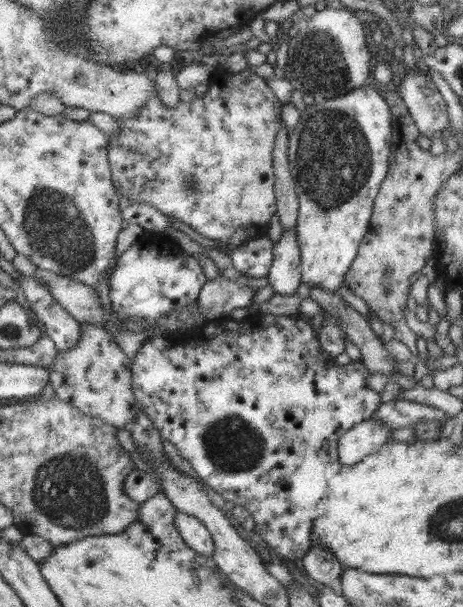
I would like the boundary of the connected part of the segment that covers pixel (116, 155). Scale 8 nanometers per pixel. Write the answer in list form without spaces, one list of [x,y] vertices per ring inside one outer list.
[[[248,68],[242,70],[239,74],[235,74],[235,76],[229,76],[229,78],[231,78],[233,82],[229,82],[227,86],[211,84],[206,95],[193,98],[191,103],[180,100],[173,108],[167,108],[163,102],[161,102],[161,99],[157,96],[153,96],[153,98],[149,99],[144,106],[140,108],[136,117],[132,119],[117,118],[120,131],[116,135],[109,136],[109,134],[106,134],[108,139],[108,145],[106,146],[108,149],[108,161],[112,181],[118,194],[124,194],[127,198],[138,200],[138,202],[148,202],[165,216],[181,220],[183,224],[187,224],[187,226],[199,232],[201,236],[211,238],[211,240],[221,240],[221,242],[225,242],[225,249],[223,250],[225,250],[227,254],[235,247],[239,247],[240,244],[243,244],[246,240],[264,236],[268,229],[271,216],[276,213],[277,197],[274,193],[275,175],[272,152],[277,131],[282,125],[281,107],[283,105],[266,84],[266,80],[256,73],[249,71]]]

